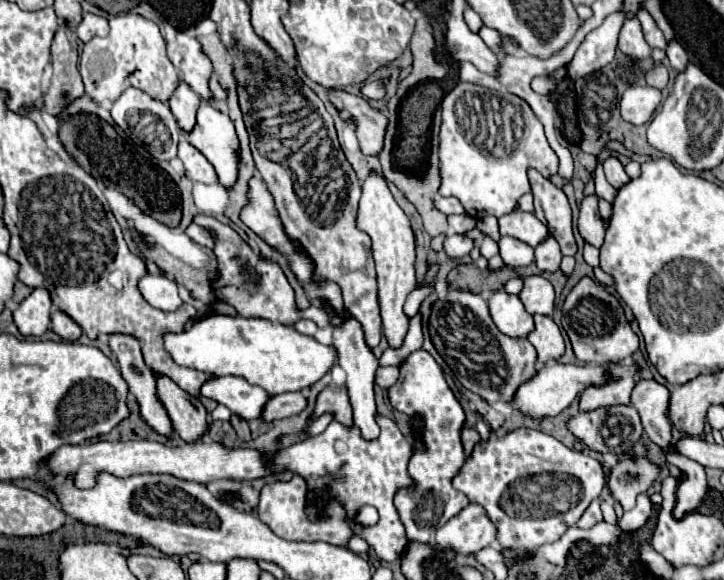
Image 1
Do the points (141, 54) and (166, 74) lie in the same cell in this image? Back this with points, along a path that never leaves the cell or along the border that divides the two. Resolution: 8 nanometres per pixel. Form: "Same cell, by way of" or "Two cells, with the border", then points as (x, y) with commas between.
Same cell, by way of (152, 68)

